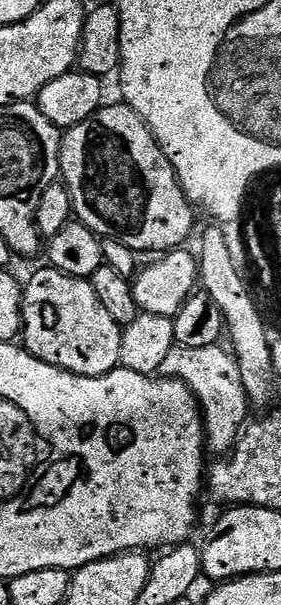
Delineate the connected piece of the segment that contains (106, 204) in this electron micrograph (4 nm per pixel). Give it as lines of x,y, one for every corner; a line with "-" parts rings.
123,101
108,106
101,106
86,121
67,128
60,140
60,173
64,188
70,193
73,216
95,235
118,241
137,253
167,253
183,248
192,235
194,207
180,188
176,170
132,107

